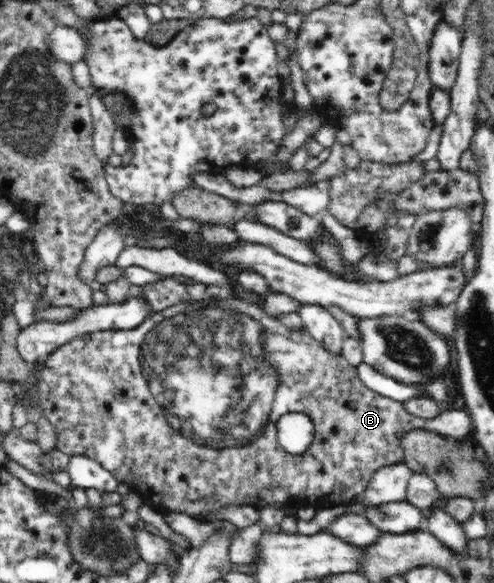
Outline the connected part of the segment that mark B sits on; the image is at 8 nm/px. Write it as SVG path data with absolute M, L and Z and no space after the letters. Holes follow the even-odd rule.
M240 291L240 292L239 292L239 293L238 293L238 295L236 295L236 296L231 296L231 297L230 297L230 296L223 296L223 294L222 294L222 296L221 296L221 297L220 297L220 298L215 298L215 299L214 299L214 300L212 300L212 299L211 299L211 297L210 297L210 296L207 296L207 298L206 298L206 299L205 299L205 300L204 300L204 299L203 299L203 300L201 300L201 301L196 301L196 300L192 300L192 301L184 301L184 302L178 302L178 303L175 303L175 304L173 304L173 305L171 305L171 306L169 306L169 307L167 307L167 308L164 308L164 309L163 309L163 310L162 310L162 311L154 311L154 312L153 312L153 313L151 313L151 314L150 314L150 315L149 315L149 316L148 316L148 317L147 317L147 318L146 318L146 319L145 319L145 320L144 320L144 321L143 321L143 322L141 322L141 323L139 323L139 324L138 324L138 325L137 325L137 326L136 326L136 327L135 327L135 328L130 328L130 329L117 329L117 330L113 330L113 329L111 329L111 330L99 330L99 331L95 331L95 332L91 332L91 334L85 334L85 336L79 336L79 338L71 338L71 340L69 340L69 342L67 342L67 344L63 344L63 346L59 346L59 348L57 348L57 350L54 350L54 351L53 351L53 352L51 352L51 354L49 354L49 355L48 355L48 356L47 356L47 357L45 357L45 358L43 358L43 359L42 359L42 360L41 360L41 364L40 364L40 361L38 361L38 362L35 362L35 363L33 363L33 364L31 364L31 366L33 366L33 368L38 368L38 370L39 370L39 375L38 375L38 376L37 376L37 402L38 402L38 404L39 404L39 406L40 406L40 408L41 408L41 409L42 409L42 414L44 414L44 416L45 416L45 417L46 417L46 418L47 418L47 420L49 420L49 422L50 422L50 423L51 423L51 424L53 424L53 426L55 426L55 428L56 428L56 433L57 433L57 442L56 442L56 445L55 445L55 448L56 448L56 449L57 449L57 450L61 450L61 452L64 452L64 453L65 453L65 454L68 454L68 455L69 455L69 456L75 456L75 455L85 455L85 456L87 456L87 457L89 457L89 458L92 458L92 459L93 459L93 460L96 460L96 461L97 461L97 462L98 462L98 463L99 463L99 464L101 464L101 466L103 466L103 468L106 468L106 469L107 469L107 470L108 470L108 471L109 471L109 472L112 472L112 473L113 473L113 474L114 474L114 477L115 477L115 478L116 478L116 479L117 479L117 480L118 480L118 482L124 482L124 483L125 483L125 484L127 484L127 485L129 485L129 486L130 486L130 488L131 488L131 489L136 489L136 491L138 491L138 492L140 492L140 493L142 493L142 496L143 496L143 497L144 497L144 498L145 498L145 497L149 497L149 498L151 498L151 500L153 500L153 507L154 507L154 506L159 506L159 508L161 508L161 511L162 511L162 510L172 510L172 511L176 511L176 512L181 512L181 513L185 513L185 514L188 514L188 515L189 515L189 516L192 516L192 517L193 517L193 518L195 518L195 519L196 519L196 520L197 520L197 521L200 521L200 522L209 522L209 523L215 523L215 525L216 525L216 526L220 526L220 525L221 525L221 523L220 523L220 521L221 521L221 520L219 520L219 521L216 521L216 522L212 522L212 520L213 520L213 516L217 516L217 514L219 514L219 512L221 512L221 508L229 508L229 506L245 506L245 505L247 505L247 506L253 506L253 507L255 507L255 508L259 508L259 507L261 507L261 506L262 506L262 507L265 507L265 506L268 506L268 505L273 505L273 506L279 506L279 507L281 507L281 508L283 508L283 507L284 507L284 505L285 505L285 504L287 504L287 502L288 502L288 501L289 501L289 500L290 500L290 502L292 502L292 504L296 504L296 506L299 506L299 507L313 507L313 508L314 508L314 510L315 510L315 511L318 511L318 510L323 510L323 508L324 508L324 507L328 507L328 506L335 506L335 505L342 505L342 506L343 506L343 507L345 507L345 508L347 508L347 509L348 509L348 510L349 510L349 509L353 509L353 508L354 508L354 504L355 504L355 502L356 502L356 498L359 498L359 497L360 497L360 496L363 496L363 494L364 494L364 490L365 490L365 489L366 489L366 488L367 488L367 485L368 485L368 482L369 482L369 481L370 481L370 480L371 480L371 477L372 477L372 476L373 476L373 475L374 475L374 472L375 472L375 471L376 471L376 470L377 470L377 469L378 469L378 468L381 468L381 467L382 467L382 466L383 466L383 465L385 465L385 466L389 466L389 465L393 465L393 464L397 464L397 463L401 463L401 462L403 462L403 456L404 456L404 454L403 454L403 447L401 447L401 445L399 445L399 436L401 436L401 434L405 434L405 432L409 432L409 430L413 430L413 428L419 428L419 429L423 429L423 430L429 430L429 431L431 431L431 432L434 432L434 433L437 433L437 434L438 434L438 435L442 435L442 436L443 436L443 437L446 437L446 438L451 438L451 439L453 439L453 440L463 440L463 438L464 438L464 436L465 436L465 435L467 435L467 434L470 434L470 432L471 432L471 431L472 431L472 430L473 430L473 424L472 424L472 420L471 420L471 417L470 417L470 415L469 415L469 414L468 414L468 411L465 411L465 410L462 410L462 409L451 409L451 410L449 410L449 409L447 409L447 410L443 410L443 411L442 411L442 413L441 413L441 414L438 414L438 415L437 415L437 416L436 416L436 417L435 417L435 418L430 418L430 419L425 419L425 418L421 418L421 417L417 417L417 416L415 416L415 415L413 415L413 414L411 414L411 413L409 413L409 411L407 411L407 409L405 409L405 405L403 405L403 403L402 403L402 402L399 402L399 401L396 401L396 400L393 400L393 399L391 399L391 398L387 398L387 397L385 397L385 396L383 396L383 395L381 395L381 394L379 394L379 393L377 393L377 392L375 392L375 391L373 391L373 390L371 390L371 389L369 389L369 387L367 387L367 385L365 385L365 383L363 383L363 381L361 381L361 379L360 379L360 378L359 378L359 371L357 371L357 368L356 368L356 367L355 367L355 366L352 366L352 365L351 365L351 364L350 364L350 363L349 363L349 362L348 362L348 361L347 361L347 360L346 360L346 359L345 359L345 358L344 358L344 357L343 357L343 356L342 356L342 355L341 355L341 356L336 356L336 354L333 354L333 352L331 352L331 351L329 351L329 349L327 349L327 348L325 348L325 347L323 347L323 345L321 345L321 344L319 344L319 343L318 343L318 342L317 342L317 340L315 340L315 339L314 339L314 338L313 338L313 336L311 336L311 335L310 335L310 334L309 334L309 331L308 331L308 330L307 330L307 329L306 329L306 327L303 327L303 328L302 328L302 329L289 329L289 326L286 326L286 324L285 324L285 322L284 322L284 321L281 321L281 320L279 320L279 319L277 319L277 318L275 318L275 317L271 317L271 315L267 315L267 313L265 313L265 309L263 309L263 307L261 307L261 304L260 304L260 299L258 299L258 298L257 298L257 297L253 297L253 296L251 296L251 295L249 295L249 294L247 294L247 293L245 293L245 292L243 292L243 291ZM297 412L299 412L299 413L303 413L303 414L306 414L306 415L307 415L307 416L309 416L309 418L310 418L310 419L311 419L311 420L312 420L312 423L313 423L313 424L314 424L314 442L313 442L313 443L312 443L312 444L311 444L311 446L310 446L310 447L309 447L309 448L308 448L308 449L307 449L307 450L306 450L306 452L305 452L305 453L303 453L303 454L300 454L300 455L299 455L299 456L295 456L295 455L292 455L292 454L291 454L291 453L288 453L288 452L287 452L287 451L285 451L285 449L283 449L283 447L282 447L282 446L281 446L281 443L279 443L279 441L278 441L278 436L277 436L277 427L276 427L276 422L277 422L277 421L278 421L278 420L279 420L279 417L280 417L280 416L283 416L283 415L284 415L284 414L287 414L287 413L297 413ZM252 437L255 437L255 438L256 438L256 440L255 440L255 441L253 441L253 442L252 442L252 443L249 443L249 444L248 444L248 445L245 445L245 446L242 446L242 447L233 447L233 446L234 446L234 445L236 445L236 444L237 444L237 443L239 443L239 442L238 442L238 440L239 440L239 439L240 439L240 440L241 440L241 441L243 441L243 440L244 440L244 439L245 439L245 438L248 438L248 439L252 439Z

